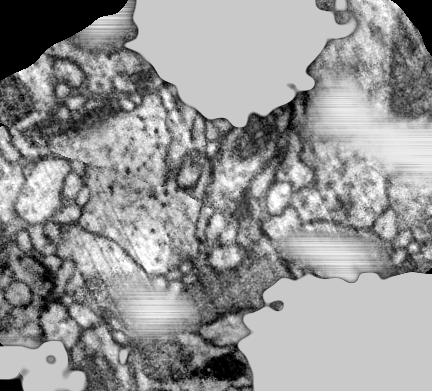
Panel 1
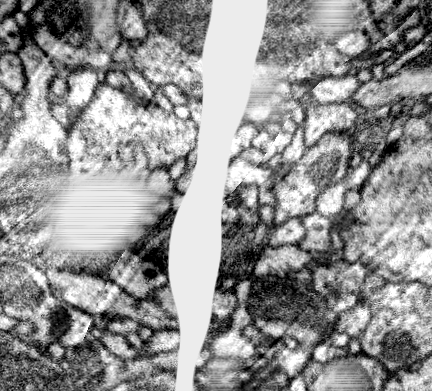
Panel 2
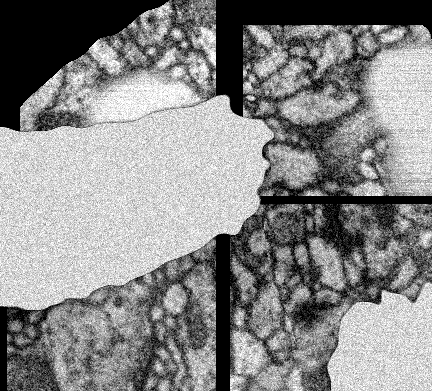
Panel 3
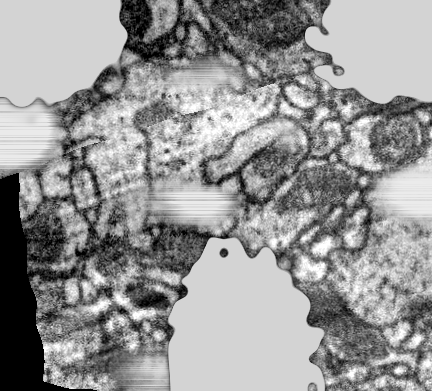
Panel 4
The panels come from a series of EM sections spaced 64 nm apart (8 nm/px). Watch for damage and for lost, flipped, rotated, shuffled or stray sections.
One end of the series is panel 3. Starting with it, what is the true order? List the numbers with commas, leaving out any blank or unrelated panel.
3, 2, 1, 4

